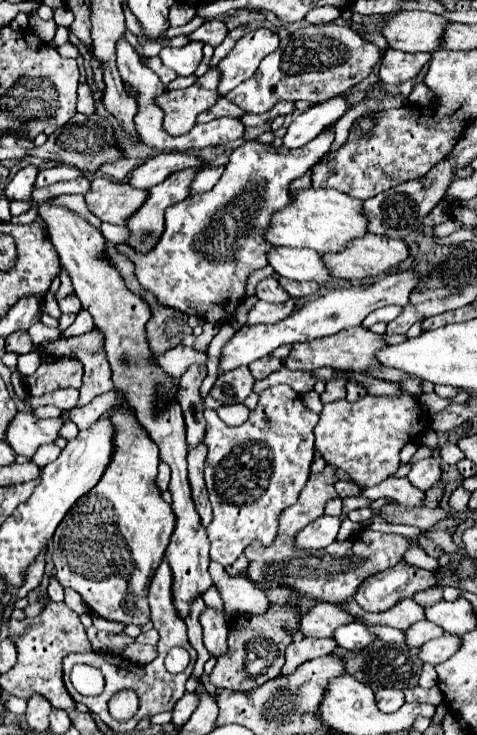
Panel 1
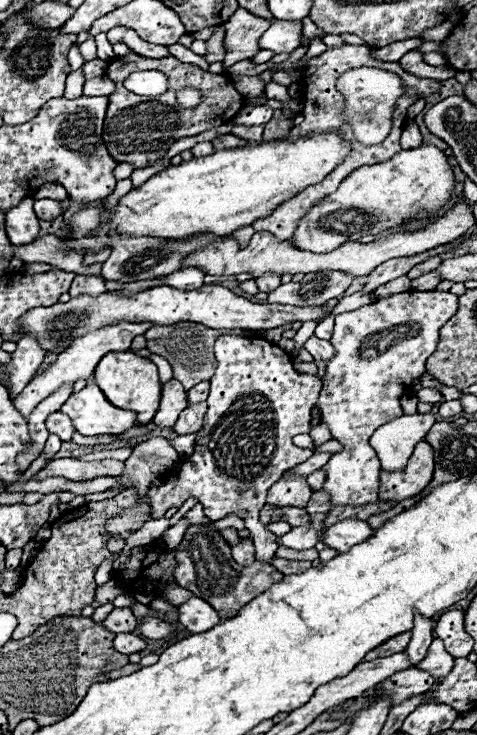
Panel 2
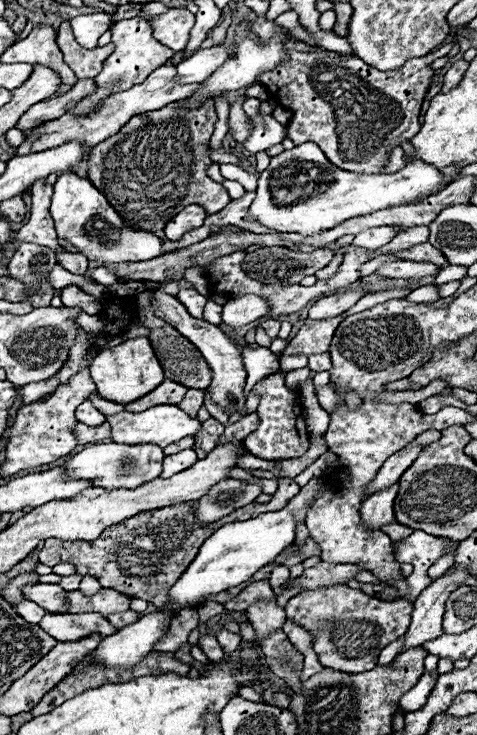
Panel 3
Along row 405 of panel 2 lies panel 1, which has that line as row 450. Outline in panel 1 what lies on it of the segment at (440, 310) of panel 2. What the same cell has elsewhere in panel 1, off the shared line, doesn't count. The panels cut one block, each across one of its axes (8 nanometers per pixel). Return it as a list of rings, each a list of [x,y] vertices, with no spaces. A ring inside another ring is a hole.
[[[364,396],[354,404],[350,404],[348,400],[336,400],[326,404],[320,412],[314,436],[316,450],[328,464],[344,470],[358,486],[372,488],[398,470],[400,450],[412,438],[418,438],[426,428],[428,416],[414,398]]]

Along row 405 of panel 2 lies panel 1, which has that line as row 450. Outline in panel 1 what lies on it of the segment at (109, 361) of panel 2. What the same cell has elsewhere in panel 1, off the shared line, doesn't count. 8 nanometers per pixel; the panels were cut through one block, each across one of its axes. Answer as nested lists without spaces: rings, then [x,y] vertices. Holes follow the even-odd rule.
[[[126,402],[116,404],[110,410],[110,420],[114,426],[112,460],[100,482],[84,498],[80,498],[70,508],[68,516],[64,516],[64,520],[60,522],[52,538],[52,560],[60,584],[64,588],[74,588],[90,606],[90,610],[94,610],[98,616],[124,624],[144,626],[150,620],[150,608],[146,598],[148,586],[160,564],[160,558],[168,548],[176,518],[172,516],[170,504],[160,498],[160,490],[156,486],[156,472],[160,462],[158,448],[136,420],[134,410]]]

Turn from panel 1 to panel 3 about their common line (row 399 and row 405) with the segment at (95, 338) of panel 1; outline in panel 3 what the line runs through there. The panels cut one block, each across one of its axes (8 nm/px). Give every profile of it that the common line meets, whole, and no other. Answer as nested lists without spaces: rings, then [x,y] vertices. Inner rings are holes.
[[[86,400],[86,402],[82,402],[82,404],[78,406],[78,410],[76,410],[76,420],[78,420],[78,422],[84,422],[84,424],[88,424],[88,426],[100,426],[100,424],[106,420],[106,416],[104,416],[98,408],[94,408],[90,400]]]

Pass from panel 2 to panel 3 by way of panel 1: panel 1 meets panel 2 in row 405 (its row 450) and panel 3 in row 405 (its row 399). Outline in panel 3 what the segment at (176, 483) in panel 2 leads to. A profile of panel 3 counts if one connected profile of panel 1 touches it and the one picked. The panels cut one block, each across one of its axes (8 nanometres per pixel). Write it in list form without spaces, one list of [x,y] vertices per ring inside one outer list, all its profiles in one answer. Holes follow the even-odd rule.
[[[272,374],[264,380],[260,380],[254,390],[262,396],[258,406],[260,424],[258,428],[246,436],[244,446],[258,458],[264,460],[278,460],[278,458],[298,458],[306,454],[310,442],[308,442],[308,430],[306,422],[302,418],[302,404],[296,392],[290,392],[284,384],[284,378],[280,374]]]

